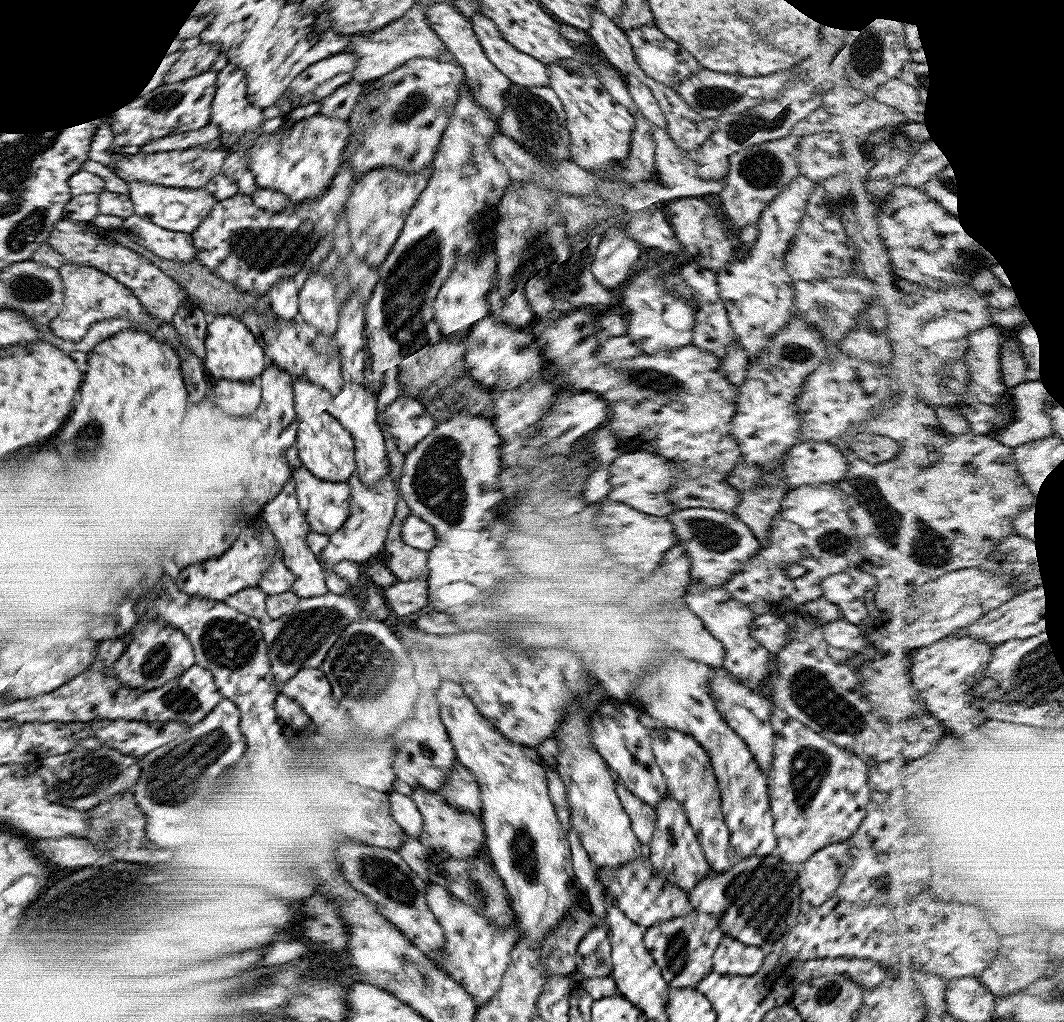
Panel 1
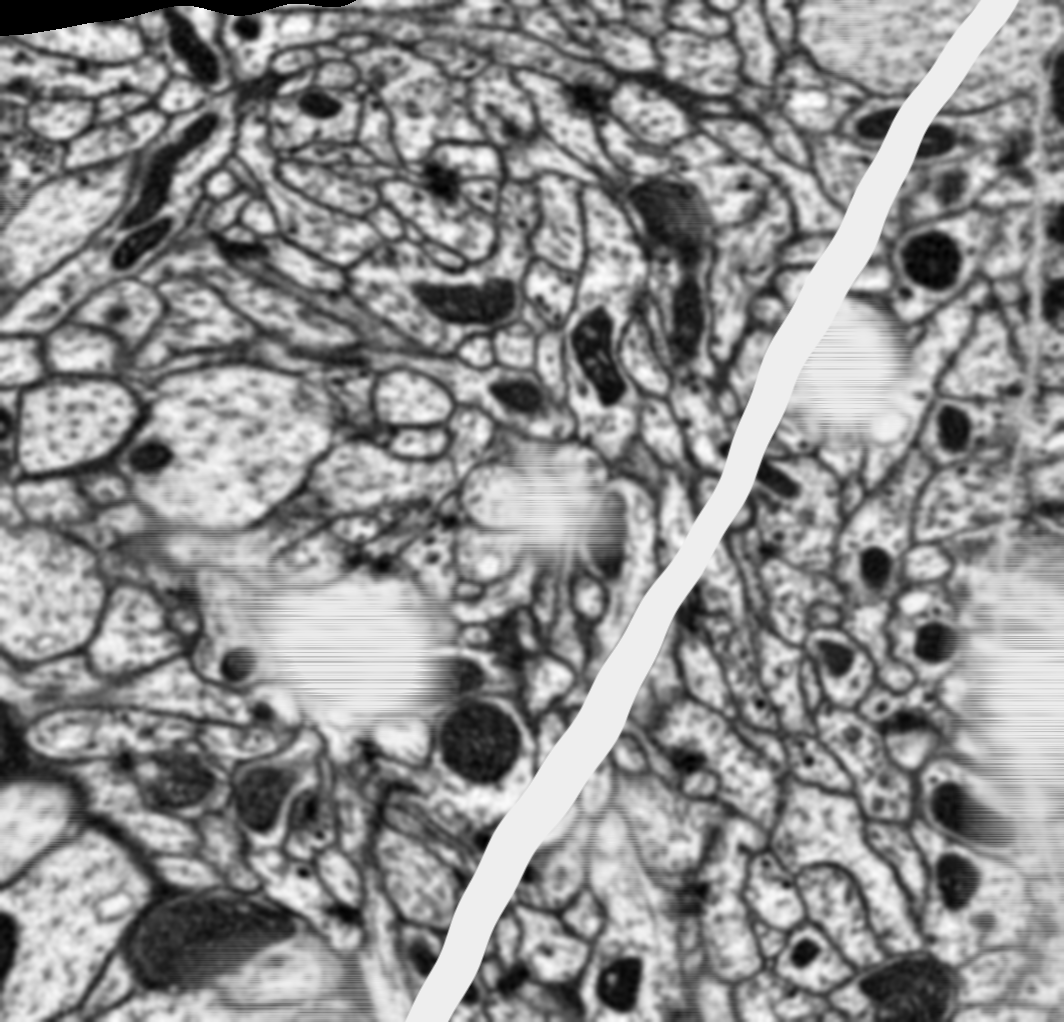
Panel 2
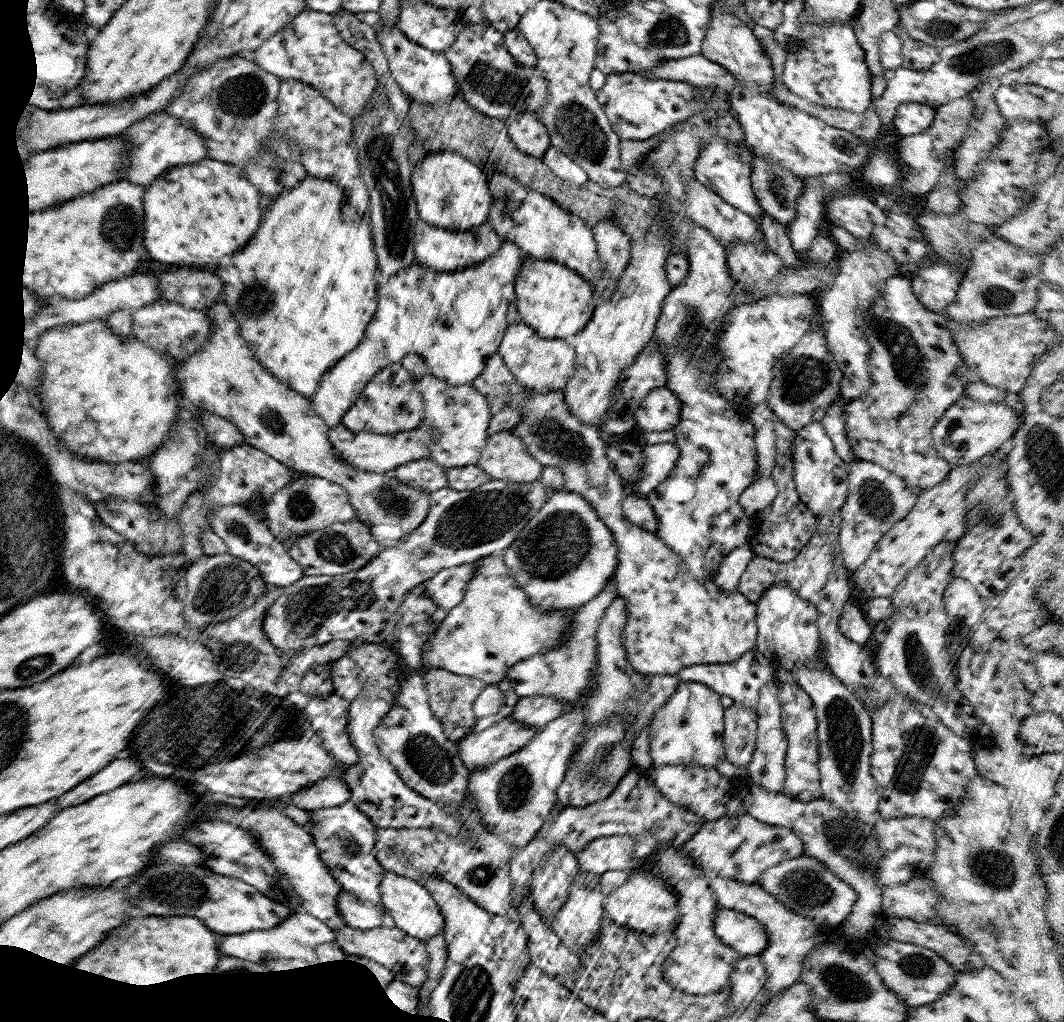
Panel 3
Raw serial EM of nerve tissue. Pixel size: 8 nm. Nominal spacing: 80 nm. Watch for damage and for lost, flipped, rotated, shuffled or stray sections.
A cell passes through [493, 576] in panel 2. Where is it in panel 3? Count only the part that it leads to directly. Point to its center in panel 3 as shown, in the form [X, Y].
[548, 366]

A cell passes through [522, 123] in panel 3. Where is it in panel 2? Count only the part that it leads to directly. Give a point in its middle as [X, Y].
[478, 352]

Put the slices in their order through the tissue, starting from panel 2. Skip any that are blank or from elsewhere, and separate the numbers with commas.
2, 1, 3

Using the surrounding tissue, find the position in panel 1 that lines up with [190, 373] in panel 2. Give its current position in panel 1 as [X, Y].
[105, 336]

